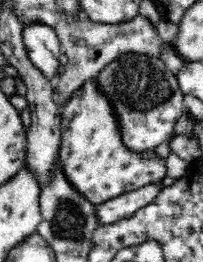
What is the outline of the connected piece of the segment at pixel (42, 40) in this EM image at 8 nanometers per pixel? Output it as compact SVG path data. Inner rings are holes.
M41 22L23 24L23 44L29 60L51 82L57 79L60 69L62 46L57 33Z

